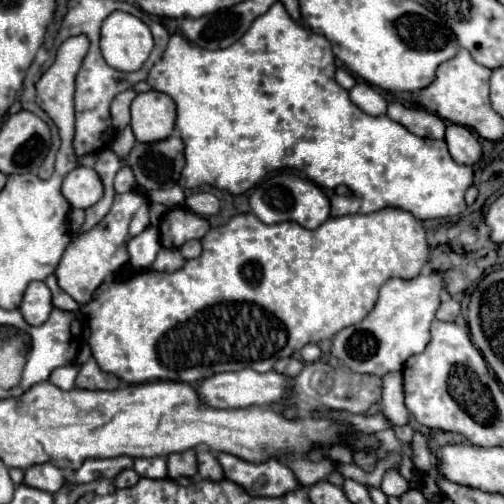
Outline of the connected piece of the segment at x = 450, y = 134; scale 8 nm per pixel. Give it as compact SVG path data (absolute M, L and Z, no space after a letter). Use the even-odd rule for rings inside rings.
M448 124L444 140L448 144L448 150L450 150L452 158L458 164L474 166L482 158L482 146L480 146L478 138L472 134L472 130L468 130L466 126Z

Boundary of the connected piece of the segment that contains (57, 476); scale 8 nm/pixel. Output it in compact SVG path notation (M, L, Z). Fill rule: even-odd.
M36 464L24 470L24 484L52 494L64 486L64 472L54 464Z

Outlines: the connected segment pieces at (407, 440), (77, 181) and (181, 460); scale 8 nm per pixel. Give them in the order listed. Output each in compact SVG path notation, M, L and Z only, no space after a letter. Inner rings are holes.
M406 424L406 426L390 426L396 430L396 438L404 444L404 446L410 446L412 444L412 436L414 436L414 430Z
M76 166L62 184L62 194L72 208L90 208L102 198L102 182L94 168Z
M190 448L186 452L174 452L166 458L168 462L168 476L180 478L180 476L196 476L196 452Z

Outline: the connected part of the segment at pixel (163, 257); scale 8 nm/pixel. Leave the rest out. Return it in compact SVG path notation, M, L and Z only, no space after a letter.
M162 248L158 252L154 264L152 264L152 270L158 270L158 272L174 272L182 264L184 264L184 258L182 258L182 254L176 248Z

